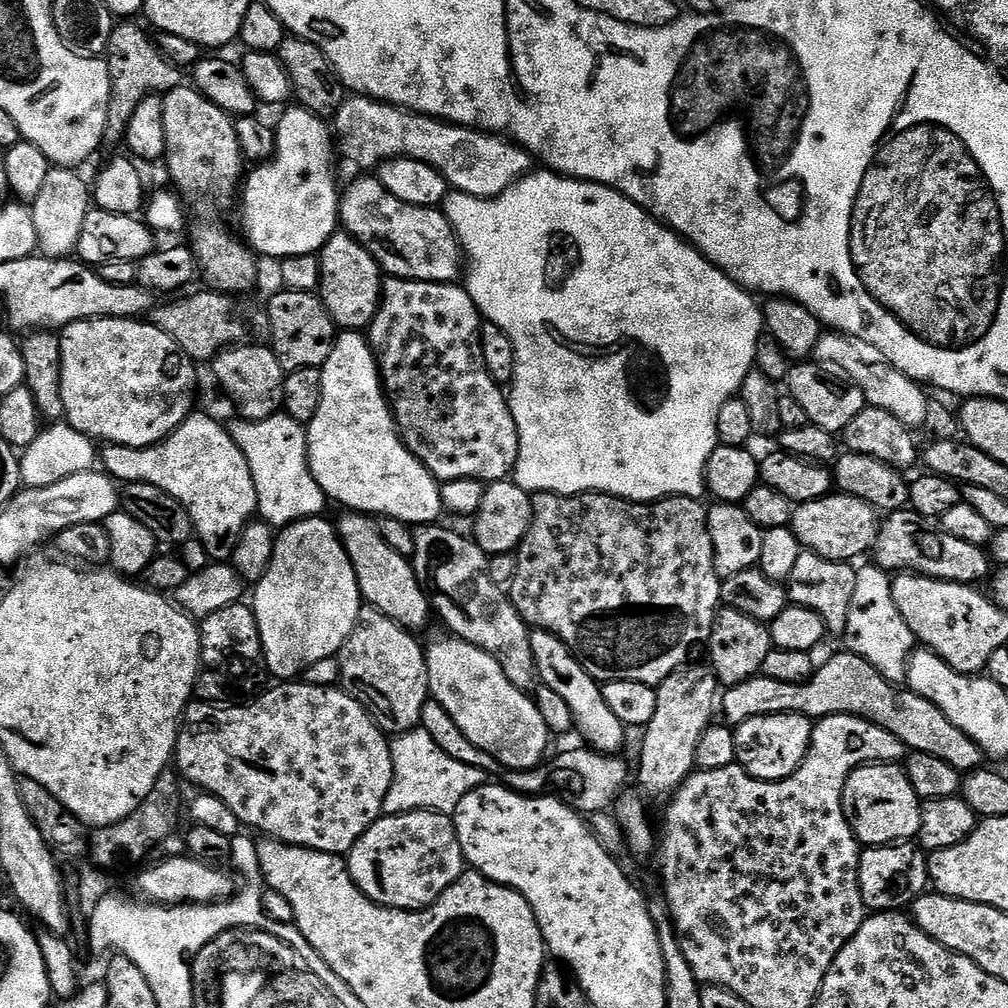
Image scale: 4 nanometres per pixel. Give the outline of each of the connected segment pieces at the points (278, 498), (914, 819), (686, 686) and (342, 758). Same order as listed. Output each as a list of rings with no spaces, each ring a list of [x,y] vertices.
[[[278,410],[270,418],[261,420],[236,418],[233,424],[227,425],[227,430],[250,466],[254,490],[258,494],[256,511],[263,523],[279,530],[323,513],[320,511],[326,505],[326,497],[308,465],[308,429],[305,425],[294,422],[294,418]]]
[[[896,762],[864,764],[846,778],[844,813],[856,839],[864,846],[898,844],[911,841],[918,834],[921,799],[914,794],[910,778]]]
[[[689,663],[672,672],[656,688],[658,706],[654,718],[643,729],[644,741],[640,744],[640,769],[635,769],[634,780],[640,783],[639,791],[652,800],[667,801],[678,791],[682,782],[696,768],[698,740],[713,723],[712,711],[718,708],[718,681],[707,663]]]
[[[284,682],[280,688],[272,688],[265,696],[260,696],[252,705],[248,702],[239,706],[217,706],[208,716],[214,716],[214,732],[202,732],[198,740],[192,736],[192,742],[188,742],[188,750],[182,752],[182,748],[176,748],[174,753],[174,768],[185,781],[197,784],[209,796],[217,796],[234,814],[240,819],[241,825],[245,829],[257,828],[264,832],[265,837],[273,840],[281,840],[283,844],[295,844],[297,848],[309,848],[319,852],[329,852],[335,856],[346,854],[374,826],[374,822],[385,815],[383,802],[386,800],[387,791],[390,790],[392,780],[391,746],[389,737],[380,731],[380,727],[375,724],[361,704],[354,698],[350,698],[339,687],[329,686],[319,688],[317,684],[307,682]]]

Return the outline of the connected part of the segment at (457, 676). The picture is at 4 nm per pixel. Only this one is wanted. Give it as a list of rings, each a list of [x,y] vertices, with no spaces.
[[[444,634],[441,640],[436,640],[432,645],[427,645],[424,653],[426,670],[428,671],[428,691],[431,699],[437,700],[458,722],[458,730],[478,746],[478,750],[486,750],[505,769],[515,770],[517,768],[535,768],[537,764],[545,759],[544,751],[548,748],[550,733],[546,722],[542,722],[542,714],[538,714],[536,701],[523,688],[516,688],[510,678],[498,666],[490,654],[486,654],[478,646],[467,644],[465,640],[458,640],[451,635]]]

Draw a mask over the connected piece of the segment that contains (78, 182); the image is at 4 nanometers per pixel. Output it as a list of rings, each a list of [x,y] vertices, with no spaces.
[[[53,167],[46,174],[46,182],[36,200],[31,201],[34,230],[39,251],[53,258],[68,258],[75,253],[82,222],[90,210],[90,184],[80,177],[79,171]]]

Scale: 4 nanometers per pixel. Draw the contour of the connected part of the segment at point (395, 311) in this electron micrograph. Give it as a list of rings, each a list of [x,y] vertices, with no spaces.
[[[388,278],[383,281],[380,290],[380,309],[376,311],[372,323],[366,329],[368,345],[372,347],[372,355],[376,358],[376,367],[380,369],[380,382],[384,395],[388,397],[388,407],[392,410],[392,417],[396,419],[396,430],[400,433],[400,438],[406,447],[414,454],[414,458],[418,458],[418,462],[422,462],[422,466],[426,466],[426,470],[430,470],[430,474],[438,482],[445,480],[483,480],[485,482],[502,480],[511,477],[516,466],[518,430],[514,426],[512,411],[508,408],[505,389],[496,383],[482,362],[481,323],[481,314],[474,306],[467,288],[459,283],[439,284],[421,280]]]

